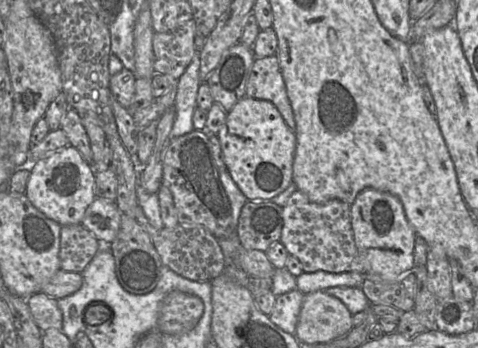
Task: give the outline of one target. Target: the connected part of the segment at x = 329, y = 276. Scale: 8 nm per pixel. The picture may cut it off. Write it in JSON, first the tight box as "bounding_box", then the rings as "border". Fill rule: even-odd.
{"bounding_box":[296,272,364,294],"border":[[[303,272],[296,276],[296,288],[303,294],[324,291],[331,287],[361,287],[364,275],[358,272]]]}

